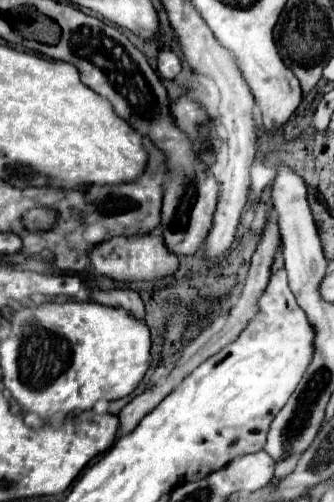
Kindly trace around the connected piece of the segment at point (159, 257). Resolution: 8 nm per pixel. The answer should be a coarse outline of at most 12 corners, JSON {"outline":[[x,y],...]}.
{"outline":[[162,234],[114,236],[88,252],[114,280],[156,280],[178,268]]}

